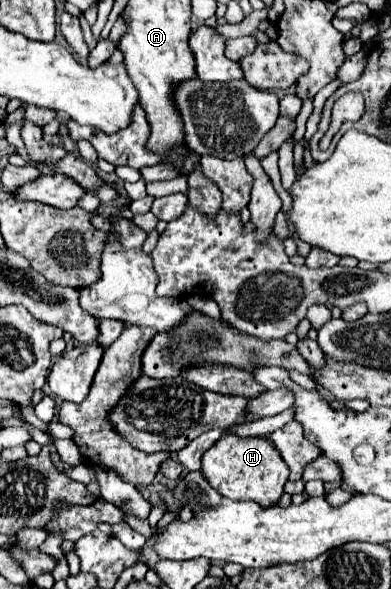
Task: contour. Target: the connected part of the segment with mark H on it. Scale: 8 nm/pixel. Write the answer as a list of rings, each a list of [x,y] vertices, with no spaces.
[[[225,431],[221,439],[205,451],[201,471],[211,487],[215,487],[223,497],[239,501],[251,499],[263,507],[277,503],[283,495],[283,485],[289,479],[289,467],[267,437],[239,437],[231,431]]]

